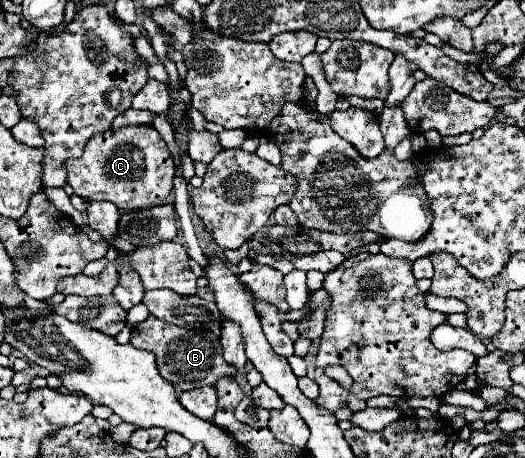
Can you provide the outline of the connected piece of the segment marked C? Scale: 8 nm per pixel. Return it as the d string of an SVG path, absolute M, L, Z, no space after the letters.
M127 125L121 129L109 129L105 133L97 133L91 137L83 149L83 155L75 161L65 161L67 169L67 183L73 187L75 195L83 199L97 199L97 201L111 201L119 209L147 209L151 205L163 203L173 191L173 177L175 177L175 163L167 157L167 145L161 139L159 131L151 125Z

